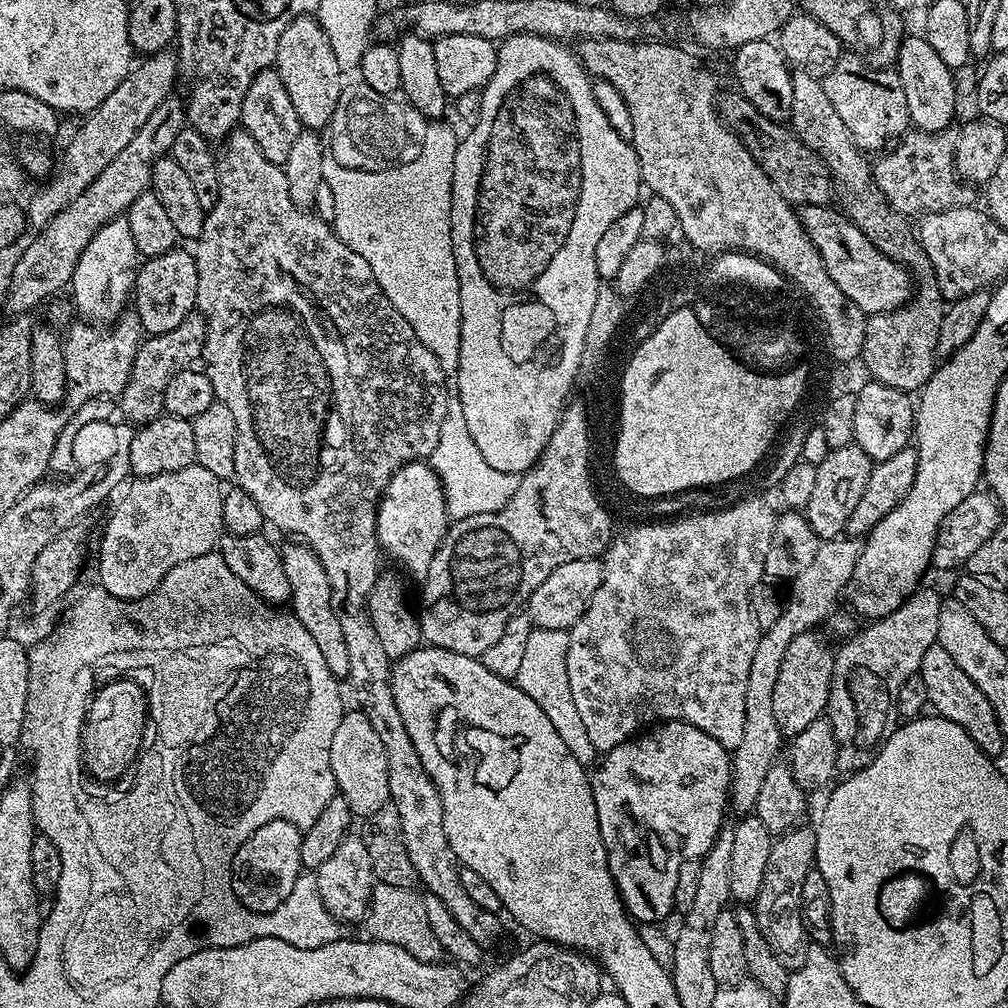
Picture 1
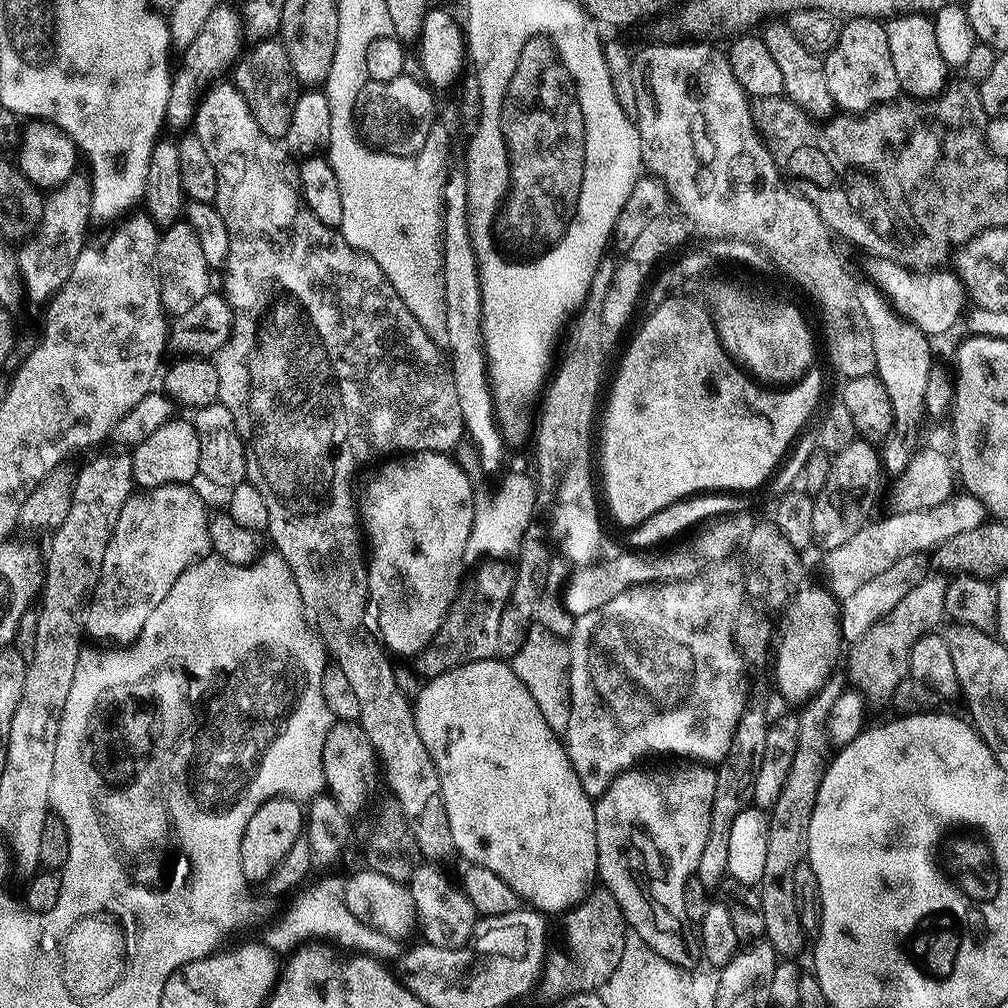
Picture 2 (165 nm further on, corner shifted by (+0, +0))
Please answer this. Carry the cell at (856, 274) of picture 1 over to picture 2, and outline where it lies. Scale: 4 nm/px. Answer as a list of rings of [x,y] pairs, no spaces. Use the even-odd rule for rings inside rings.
[[[872,258],[868,260],[868,272],[872,275],[871,283],[879,288],[900,315],[905,316],[911,324],[916,324],[929,338],[937,338],[948,332],[956,323],[961,323],[965,311],[966,289],[952,270],[929,270],[913,272],[889,260]]]

